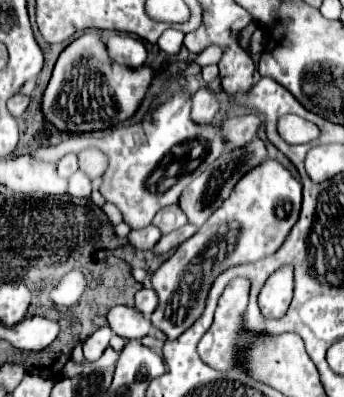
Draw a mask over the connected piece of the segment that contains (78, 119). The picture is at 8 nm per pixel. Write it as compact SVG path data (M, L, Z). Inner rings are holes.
M86 33L74 39L58 57L48 87L42 95L42 115L56 131L88 133L108 129L116 123L130 119L142 105L152 79L162 73L164 67L130 69L114 63L104 47L104 41L96 33Z

